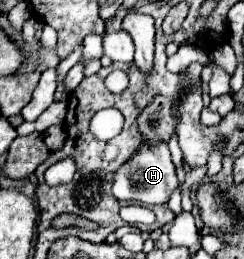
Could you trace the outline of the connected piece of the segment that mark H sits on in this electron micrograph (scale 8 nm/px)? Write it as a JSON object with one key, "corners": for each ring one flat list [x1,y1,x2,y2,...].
{"corners":[[158,142,152,148,140,150,140,154,136,154,136,158,132,158,128,166,124,166,124,170,116,172,112,192,116,194,118,200,132,200,132,202,142,202,142,204,152,206,152,204,168,202,176,186,178,186,178,178,176,178,176,168,168,152,168,144]]}

